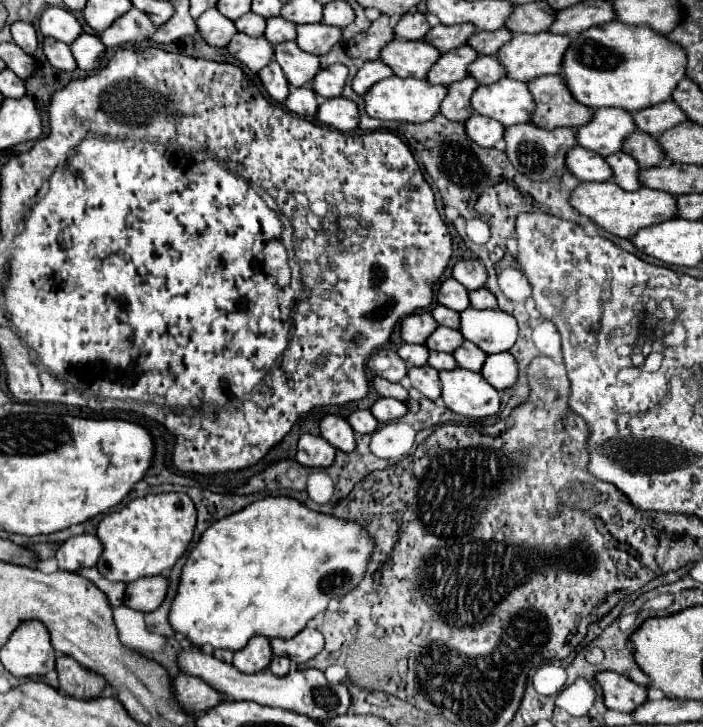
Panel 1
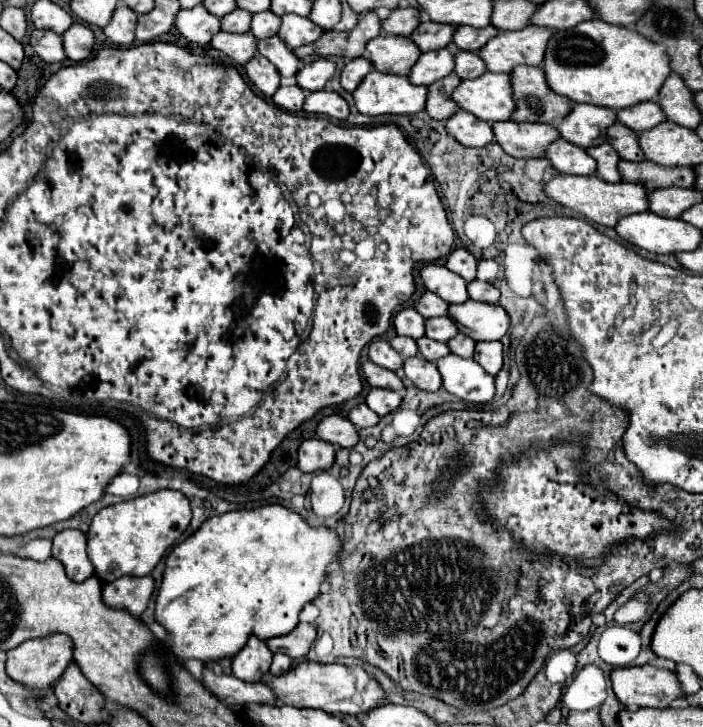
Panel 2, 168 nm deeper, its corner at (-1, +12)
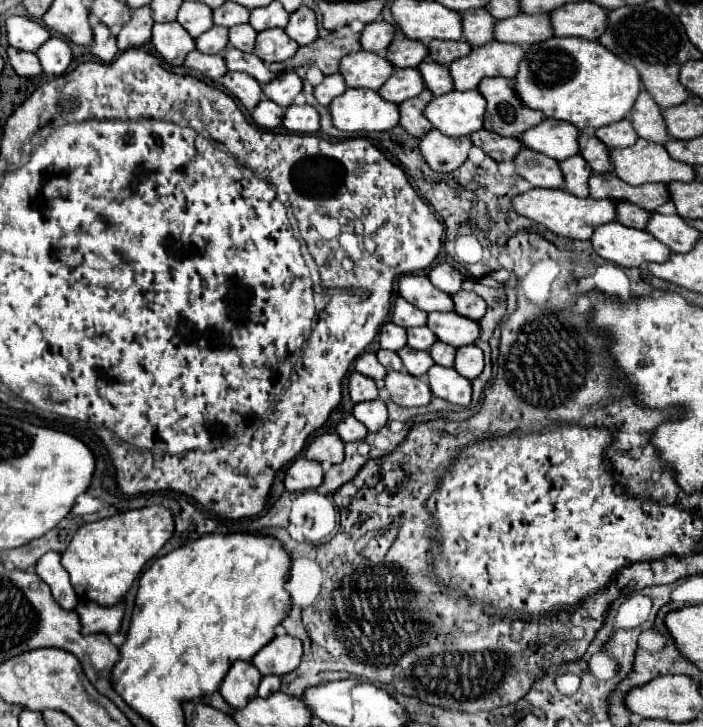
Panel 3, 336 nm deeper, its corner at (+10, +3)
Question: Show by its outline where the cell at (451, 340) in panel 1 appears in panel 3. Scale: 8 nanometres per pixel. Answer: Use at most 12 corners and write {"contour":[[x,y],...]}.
{"contour":[[429,327],[407,329],[407,345],[427,351],[437,337]]}

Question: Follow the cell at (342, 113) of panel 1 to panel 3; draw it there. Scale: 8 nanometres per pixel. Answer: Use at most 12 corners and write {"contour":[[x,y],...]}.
{"contour":[[289,105],[283,127],[289,133],[319,131],[319,113],[311,105]]}

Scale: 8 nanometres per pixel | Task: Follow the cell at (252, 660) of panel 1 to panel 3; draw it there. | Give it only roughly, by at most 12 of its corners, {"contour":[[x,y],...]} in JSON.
{"contour":[[235,661],[219,693],[233,709],[253,697],[261,673],[247,661]]}

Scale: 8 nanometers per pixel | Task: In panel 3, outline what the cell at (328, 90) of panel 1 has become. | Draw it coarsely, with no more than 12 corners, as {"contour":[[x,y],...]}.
{"contour":[[297,73],[277,75],[263,85],[263,95],[281,107],[289,107],[301,93]]}

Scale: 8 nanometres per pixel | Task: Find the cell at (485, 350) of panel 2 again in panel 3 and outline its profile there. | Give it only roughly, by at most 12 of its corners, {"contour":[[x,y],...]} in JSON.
{"contour":[[463,345],[455,369],[469,381],[483,371],[483,351]]}

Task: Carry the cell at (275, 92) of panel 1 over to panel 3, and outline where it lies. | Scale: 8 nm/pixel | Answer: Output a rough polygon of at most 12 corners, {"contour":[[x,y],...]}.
{"contour":[[225,73],[223,87],[251,111],[261,85],[245,73]]}

